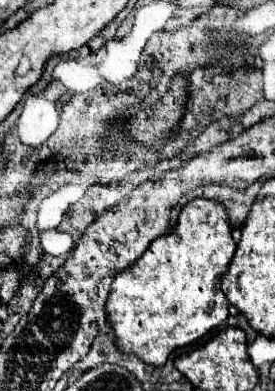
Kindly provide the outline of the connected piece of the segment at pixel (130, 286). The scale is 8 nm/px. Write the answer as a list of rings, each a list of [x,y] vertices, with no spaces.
[[[196,198],[188,202],[178,218],[176,228],[170,234],[156,238],[148,250],[124,272],[120,272],[114,282],[106,302],[106,318],[114,330],[116,346],[124,354],[136,354],[150,366],[164,366],[174,348],[192,344],[202,338],[208,330],[216,328],[228,318],[228,300],[220,292],[220,278],[228,270],[234,256],[236,244],[232,240],[232,228],[228,224],[226,212],[220,204]]]

